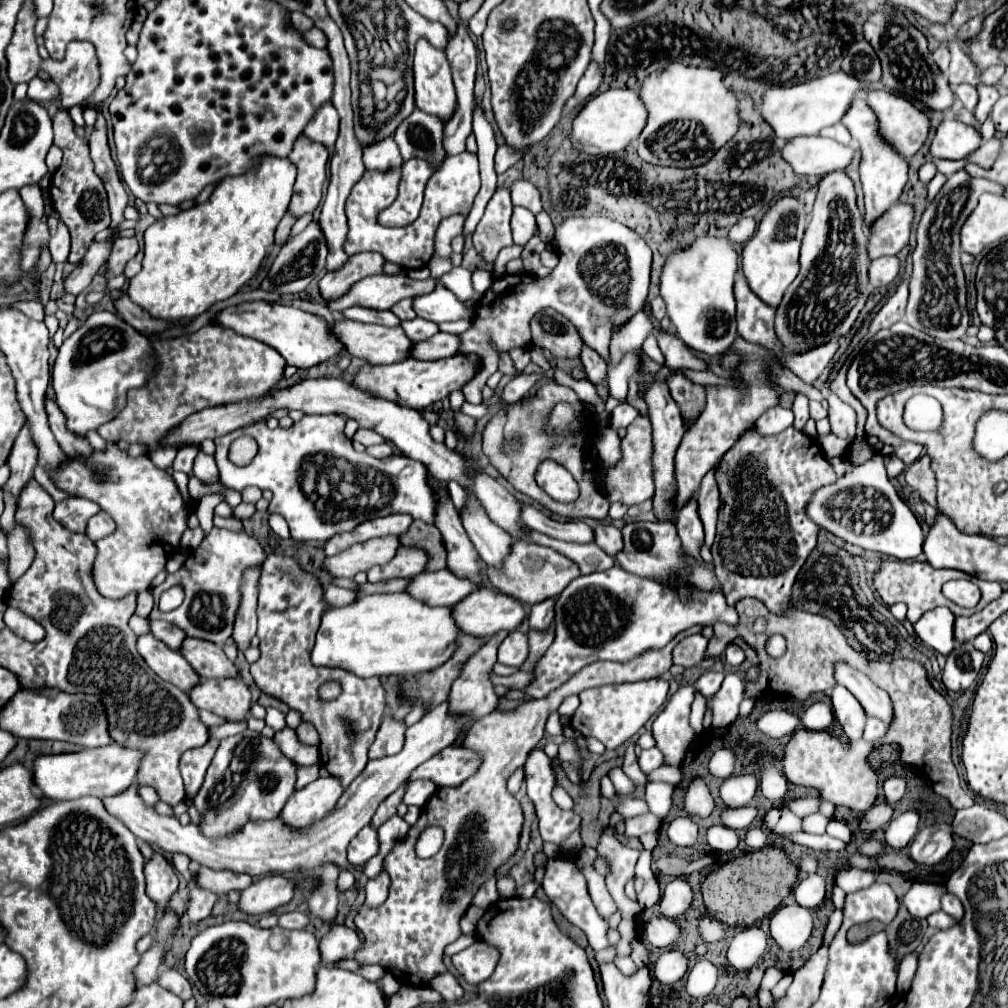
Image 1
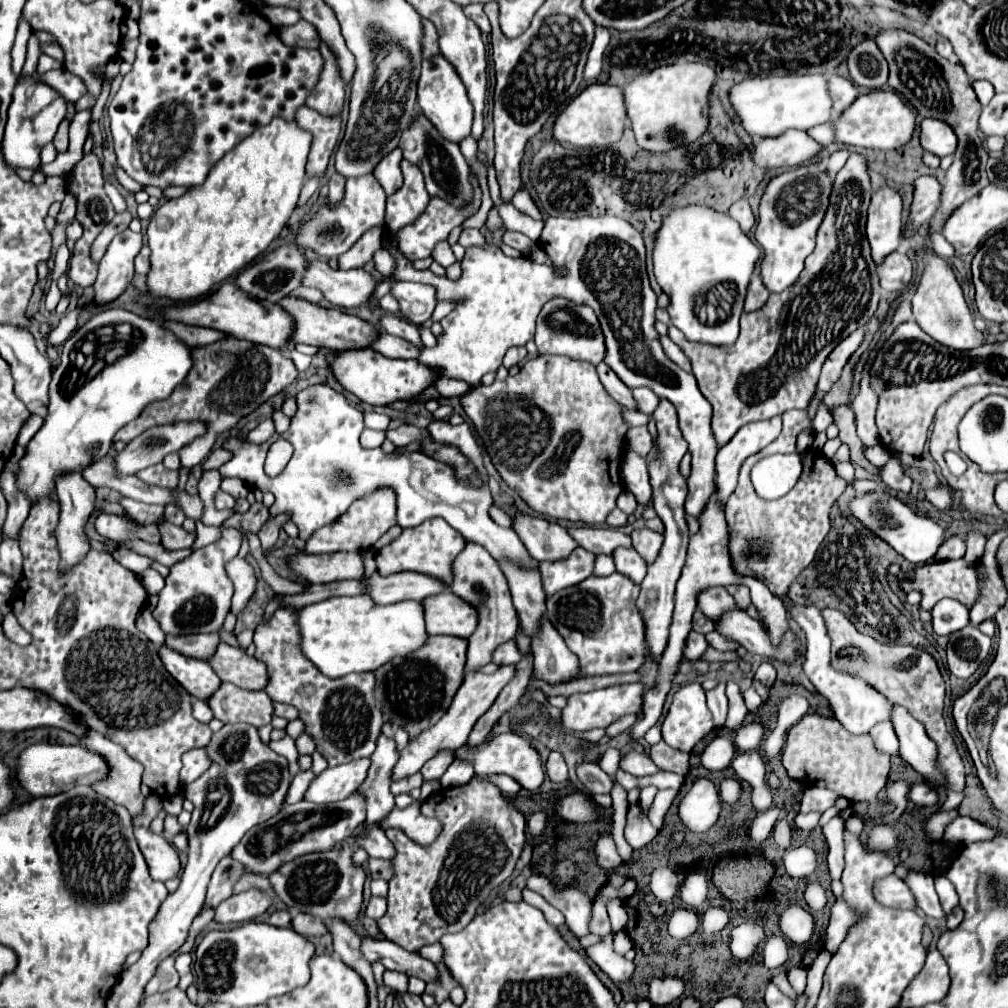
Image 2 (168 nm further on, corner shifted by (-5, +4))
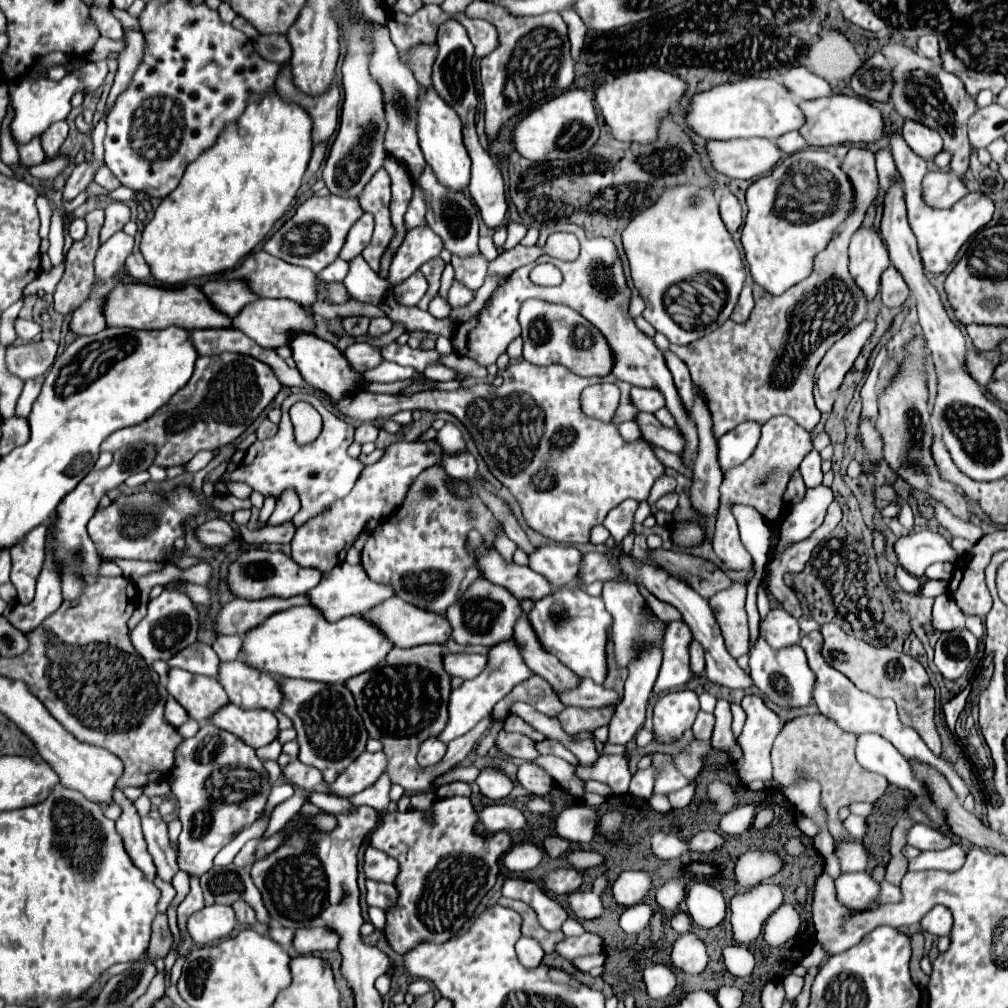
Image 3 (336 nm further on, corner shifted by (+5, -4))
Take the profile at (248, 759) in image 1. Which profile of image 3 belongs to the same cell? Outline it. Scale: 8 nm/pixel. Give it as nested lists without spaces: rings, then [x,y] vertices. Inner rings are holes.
[[[204,724],[194,738],[176,750],[172,792],[178,798],[182,832],[178,838],[178,866],[188,876],[200,878],[212,868],[214,856],[264,810],[270,796],[270,776],[258,760],[254,748],[238,736]]]

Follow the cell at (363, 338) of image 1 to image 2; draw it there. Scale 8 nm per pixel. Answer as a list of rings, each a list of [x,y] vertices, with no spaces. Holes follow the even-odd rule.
[[[284,296],[278,300],[278,306],[284,308],[294,322],[292,336],[290,336],[290,346],[296,344],[312,344],[318,348],[328,348],[328,350],[342,350],[342,348],[366,348],[374,336],[378,336],[376,328],[356,316],[350,316],[338,308],[322,308],[318,304],[312,304],[304,298],[298,296]]]

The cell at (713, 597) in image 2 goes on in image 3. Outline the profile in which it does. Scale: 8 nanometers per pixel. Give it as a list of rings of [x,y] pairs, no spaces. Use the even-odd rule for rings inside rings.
[[[734,582],[728,590],[722,590],[708,600],[712,604],[712,612],[716,612],[716,622],[720,624],[726,648],[734,658],[748,652],[750,632],[744,600],[746,600],[746,586],[738,582]]]

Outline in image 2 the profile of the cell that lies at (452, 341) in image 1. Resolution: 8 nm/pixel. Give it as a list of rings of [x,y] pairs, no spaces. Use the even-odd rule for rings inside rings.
[[[380,332],[378,338],[370,342],[370,348],[386,358],[402,358],[402,360],[410,360],[420,354],[418,348],[406,344],[406,340],[398,340],[398,336],[390,336],[388,332]]]

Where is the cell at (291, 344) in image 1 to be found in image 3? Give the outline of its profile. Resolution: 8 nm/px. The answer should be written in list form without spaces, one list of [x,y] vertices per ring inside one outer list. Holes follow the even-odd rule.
[[[118,284],[106,298],[104,316],[108,326],[128,326],[134,330],[162,330],[168,326],[178,326],[184,330],[208,330],[208,328],[232,328],[232,318],[216,310],[206,294],[188,284],[184,288],[154,288],[146,284]]]

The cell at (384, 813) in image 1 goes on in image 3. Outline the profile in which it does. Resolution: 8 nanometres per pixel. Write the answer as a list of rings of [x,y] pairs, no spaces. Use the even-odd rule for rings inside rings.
[[[424,644],[408,650],[392,648],[392,652],[376,668],[346,682],[348,690],[356,698],[358,712],[370,738],[380,740],[384,746],[384,754],[388,756],[388,776],[392,784],[400,784],[410,794],[428,790],[436,774],[444,774],[460,764],[492,724],[492,714],[488,714],[484,722],[478,722],[474,732],[468,732],[462,740],[458,740],[458,744],[448,744],[448,756],[444,756],[444,760],[433,767],[424,769],[416,762],[416,752],[424,738],[438,736],[438,732],[448,722],[446,706],[452,692],[452,676],[444,672],[444,652],[446,648],[440,644]]]

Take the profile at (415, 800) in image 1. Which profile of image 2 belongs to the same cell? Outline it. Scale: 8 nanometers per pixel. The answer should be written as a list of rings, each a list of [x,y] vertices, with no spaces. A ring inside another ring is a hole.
[[[440,750],[436,756],[432,756],[432,758],[422,766],[420,772],[424,774],[424,780],[440,778],[452,762],[454,762],[454,750]]]

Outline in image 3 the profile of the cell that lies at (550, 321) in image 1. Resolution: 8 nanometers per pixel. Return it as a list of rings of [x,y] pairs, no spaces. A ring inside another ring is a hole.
[[[526,300],[520,308],[520,326],[524,340],[524,360],[536,366],[562,364],[578,376],[606,376],[614,358],[604,336],[576,310],[544,300]]]

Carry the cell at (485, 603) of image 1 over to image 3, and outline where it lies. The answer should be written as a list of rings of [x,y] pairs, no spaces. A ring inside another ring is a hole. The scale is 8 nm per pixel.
[[[396,596],[388,598],[386,602],[366,612],[364,618],[372,620],[372,624],[376,624],[398,648],[412,648],[420,644],[444,644],[446,640],[450,640],[450,632],[452,632],[452,626],[448,624],[446,616],[424,612],[422,608],[416,608],[414,604],[408,604]]]

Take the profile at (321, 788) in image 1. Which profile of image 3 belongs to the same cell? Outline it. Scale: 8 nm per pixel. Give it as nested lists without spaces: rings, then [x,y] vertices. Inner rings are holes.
[[[364,752],[332,784],[328,784],[328,794],[340,796],[340,798],[354,796],[364,788],[372,786],[376,778],[386,770],[386,766],[388,766],[388,760],[384,752],[374,752],[374,754]]]

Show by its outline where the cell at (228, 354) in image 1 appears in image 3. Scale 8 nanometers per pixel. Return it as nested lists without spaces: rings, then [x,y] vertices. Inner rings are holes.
[[[234,352],[202,356],[196,360],[196,368],[188,384],[176,392],[176,396],[172,396],[164,408],[138,426],[128,426],[114,432],[100,448],[114,452],[124,444],[146,440],[158,446],[158,460],[154,460],[154,464],[164,468],[184,466],[200,450],[218,450],[220,446],[234,442],[280,390],[282,384],[276,380],[272,368],[252,356]]]

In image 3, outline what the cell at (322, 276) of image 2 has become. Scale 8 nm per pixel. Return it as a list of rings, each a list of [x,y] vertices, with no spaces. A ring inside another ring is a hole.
[[[258,250],[258,252],[250,254],[238,270],[224,274],[224,278],[248,278],[250,288],[256,294],[260,294],[262,298],[290,298],[290,300],[294,300],[294,302],[298,302],[302,306],[310,306],[318,298],[316,276],[308,268],[288,264],[288,262],[268,254],[264,250]]]

